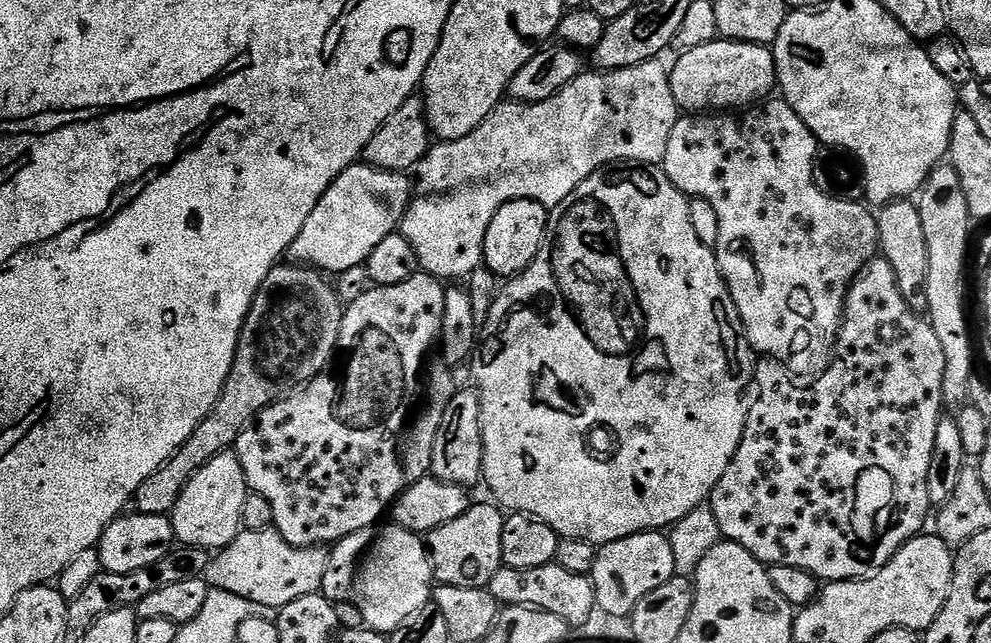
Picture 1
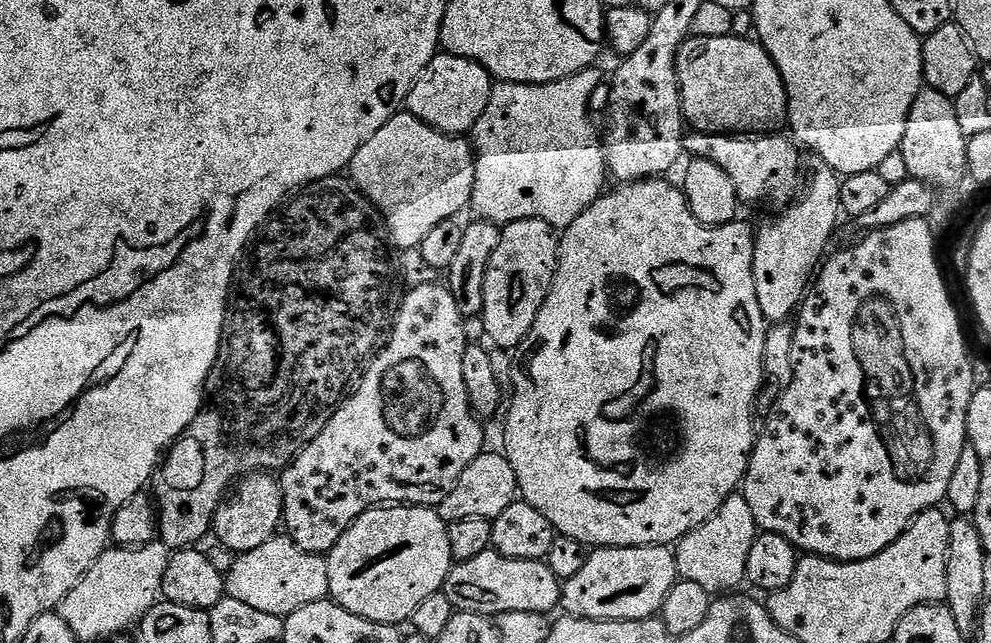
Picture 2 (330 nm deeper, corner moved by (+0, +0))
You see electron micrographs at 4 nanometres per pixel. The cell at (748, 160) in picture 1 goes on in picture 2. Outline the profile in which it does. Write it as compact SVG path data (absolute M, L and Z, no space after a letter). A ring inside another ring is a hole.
M692 130L685 135L684 150L689 157L722 166L722 170L730 174L730 182L734 182L734 190L745 205L769 200L784 206L797 195L802 184L801 149L791 135L780 135L784 134L721 134Z

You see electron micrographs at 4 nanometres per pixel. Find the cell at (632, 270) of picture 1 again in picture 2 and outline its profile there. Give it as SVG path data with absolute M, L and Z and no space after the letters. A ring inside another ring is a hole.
M653 178L651 180L636 180L633 184L623 184L610 193L601 195L600 199L593 202L584 213L570 227L563 229L560 241L560 256L556 260L556 273L554 282L546 294L546 302L542 302L542 310L538 310L538 318L534 318L534 326L530 334L523 342L522 351L518 356L518 367L512 377L512 395L508 408L508 421L504 424L504 448L503 455L508 457L510 466L514 466L516 475L516 487L519 495L534 510L539 510L550 522L561 536L569 536L585 546L596 548L649 548L652 544L663 544L665 546L675 545L690 530L702 526L722 506L727 496L733 495L741 487L744 475L748 469L748 459L752 457L752 445L754 443L754 432L752 436L752 407L756 404L756 395L760 392L760 384L765 383L764 367L762 366L762 350L766 346L766 334L769 330L769 323L764 319L762 306L758 306L758 294L754 286L754 250L756 249L756 238L753 229L748 229L741 222L724 224L720 228L708 228L690 210L688 200L684 196L683 187L671 184L668 178Z

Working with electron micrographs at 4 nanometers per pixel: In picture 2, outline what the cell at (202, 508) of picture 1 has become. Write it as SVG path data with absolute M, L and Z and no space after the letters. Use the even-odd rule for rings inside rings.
M253 474L243 477L235 491L216 509L214 536L235 554L258 550L262 542L270 542L281 531L283 518L284 495L279 479L272 474Z

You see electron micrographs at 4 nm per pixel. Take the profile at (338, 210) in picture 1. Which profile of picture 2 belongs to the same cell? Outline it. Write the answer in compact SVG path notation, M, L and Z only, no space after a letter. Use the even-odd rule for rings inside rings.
M401 110L384 122L373 136L369 136L360 149L352 153L350 179L360 193L374 205L384 217L388 236L397 249L419 248L420 244L442 222L459 217L463 208L472 202L476 157L467 139L447 136L414 118L407 110Z

